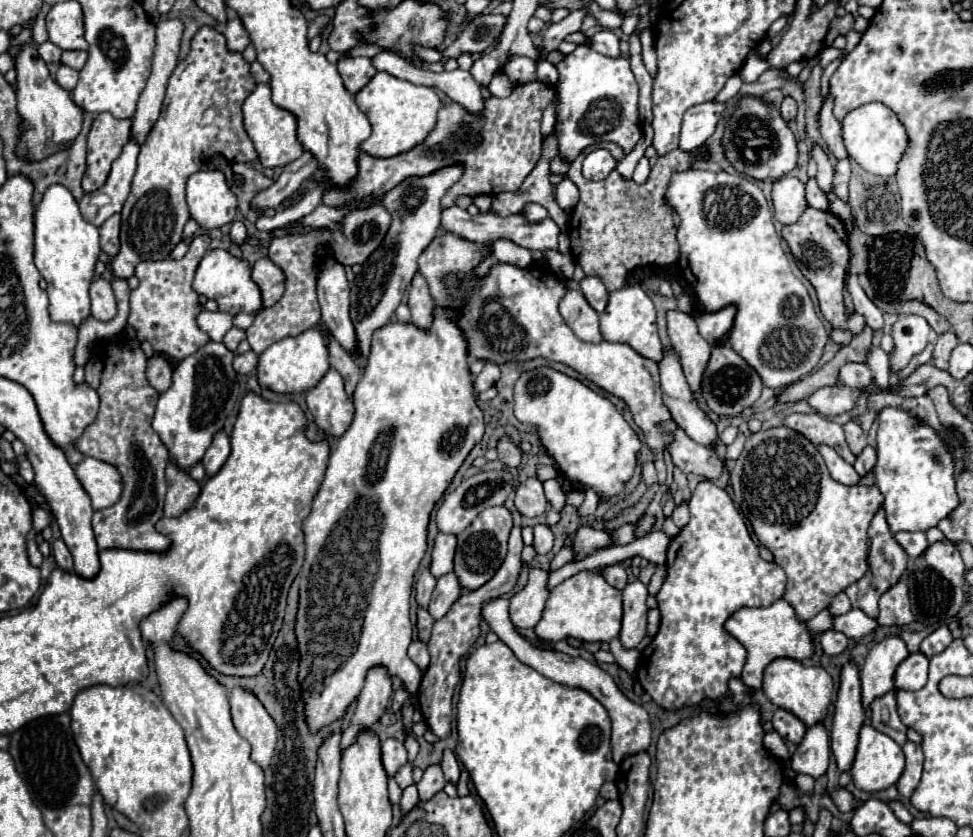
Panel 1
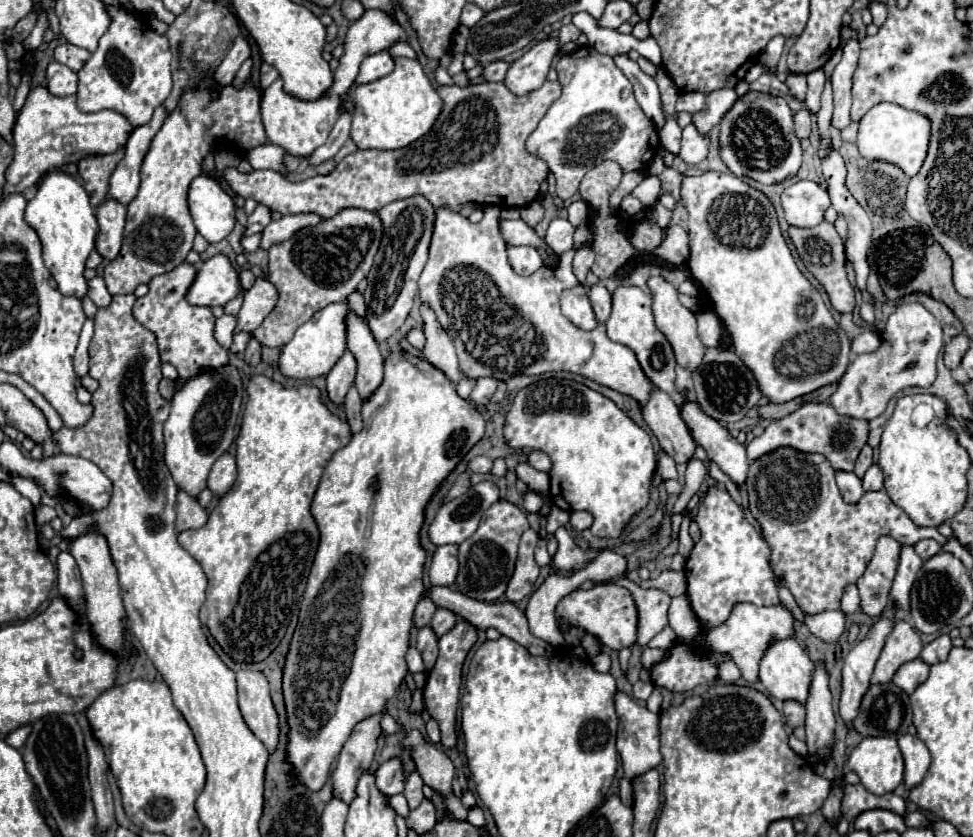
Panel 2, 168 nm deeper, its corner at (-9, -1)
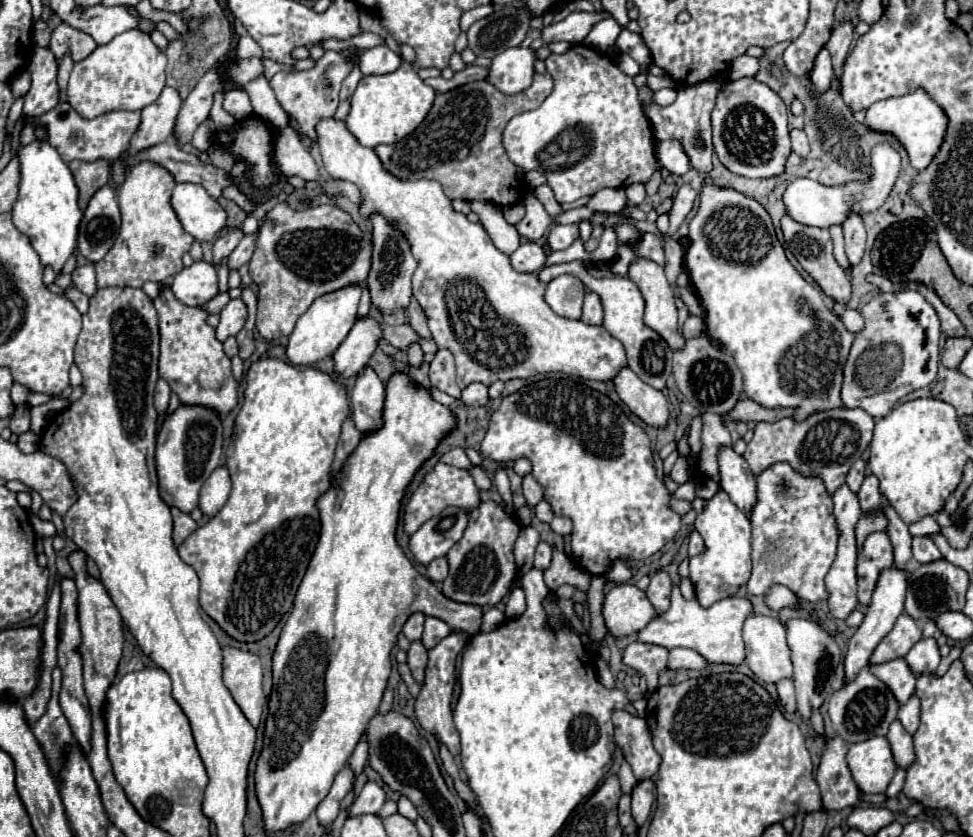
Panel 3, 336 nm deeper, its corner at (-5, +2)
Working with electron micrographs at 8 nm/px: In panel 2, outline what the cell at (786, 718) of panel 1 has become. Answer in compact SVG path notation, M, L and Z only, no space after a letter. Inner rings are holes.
M786 701L784 703L784 719L788 723L788 727L796 729L796 727L802 727L804 725L804 719L806 719L806 709L802 703L796 703L796 701Z

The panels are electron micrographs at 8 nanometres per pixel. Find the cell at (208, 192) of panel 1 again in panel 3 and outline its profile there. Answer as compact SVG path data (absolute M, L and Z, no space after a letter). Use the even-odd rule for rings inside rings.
M176 184L170 204L182 228L198 242L214 240L214 236L226 226L224 208L198 184Z

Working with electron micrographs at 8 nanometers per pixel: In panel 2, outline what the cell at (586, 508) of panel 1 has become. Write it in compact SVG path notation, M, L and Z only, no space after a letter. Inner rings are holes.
M574 511L572 517L570 517L570 523L572 523L572 527L576 531L584 531L584 529L588 529L594 523L594 517L588 511Z

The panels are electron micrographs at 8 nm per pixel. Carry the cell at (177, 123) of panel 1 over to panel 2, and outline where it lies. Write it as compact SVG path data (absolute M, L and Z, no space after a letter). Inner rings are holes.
M212 73L202 77L196 87L184 89L176 109L168 113L144 157L140 191L128 205L122 251L104 267L104 281L112 295L134 293L140 283L148 283L150 277L168 273L184 263L196 235L188 209L190 183L202 173L202 163L208 153L232 149L246 155L250 149L266 143L264 125L260 121L260 97L262 89L258 89L252 79L246 79L240 89L234 85L218 87Z

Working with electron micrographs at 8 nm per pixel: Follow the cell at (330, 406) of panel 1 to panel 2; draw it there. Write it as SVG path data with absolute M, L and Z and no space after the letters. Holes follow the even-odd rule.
M346 351L340 361L332 367L332 371L326 375L326 391L334 405L344 405L346 393L356 377L356 361L350 351Z

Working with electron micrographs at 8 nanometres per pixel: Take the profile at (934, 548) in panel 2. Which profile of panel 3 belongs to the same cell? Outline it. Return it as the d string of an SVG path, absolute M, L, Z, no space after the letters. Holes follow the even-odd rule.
M918 536L918 538L912 540L912 554L920 564L928 564L928 562L942 558L936 544L930 538L924 538L924 536Z

